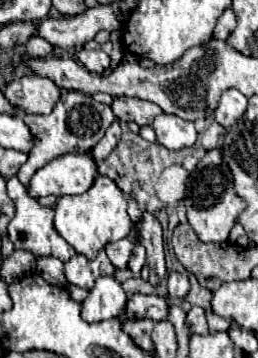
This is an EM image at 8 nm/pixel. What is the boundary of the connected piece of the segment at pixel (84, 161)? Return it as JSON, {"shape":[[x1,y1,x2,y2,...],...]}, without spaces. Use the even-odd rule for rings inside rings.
{"shape":[[65,154,57,160,51,160,31,176,27,194,31,198,43,198,51,194,83,194,91,188,95,178,97,166,89,154]]}

